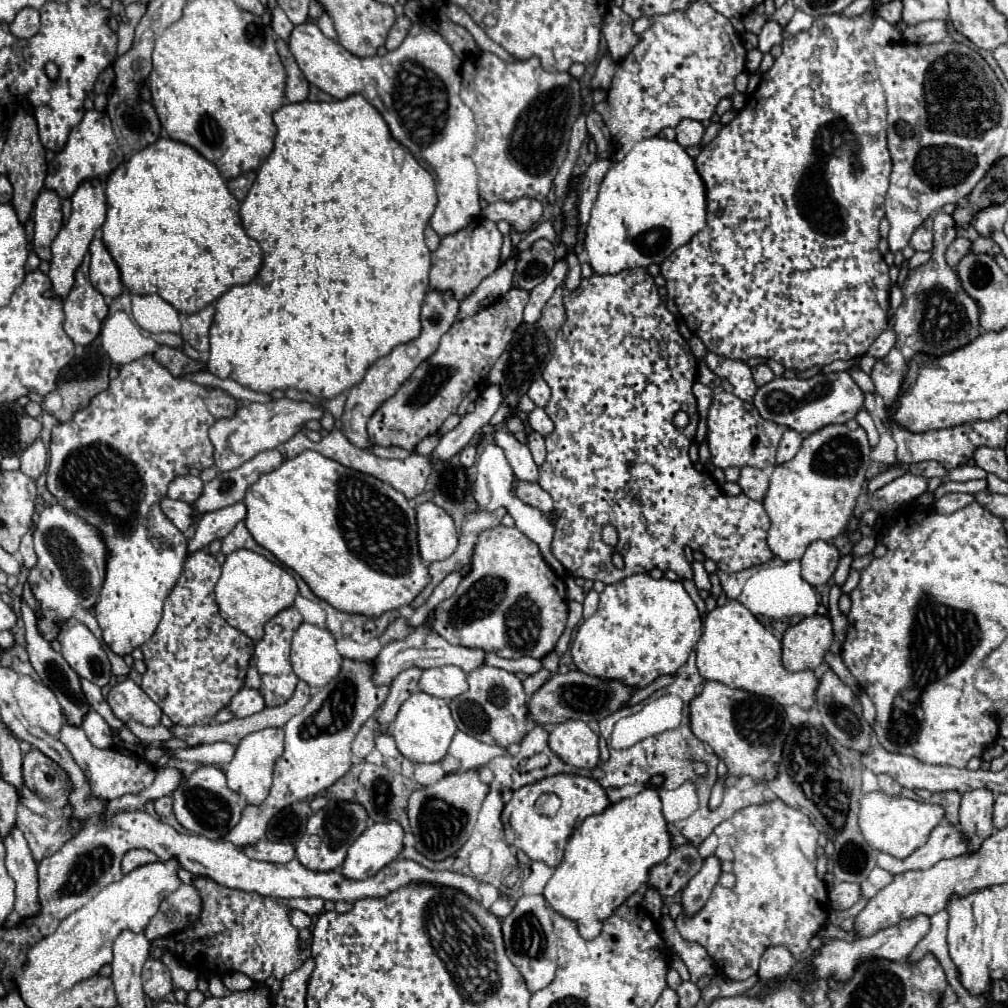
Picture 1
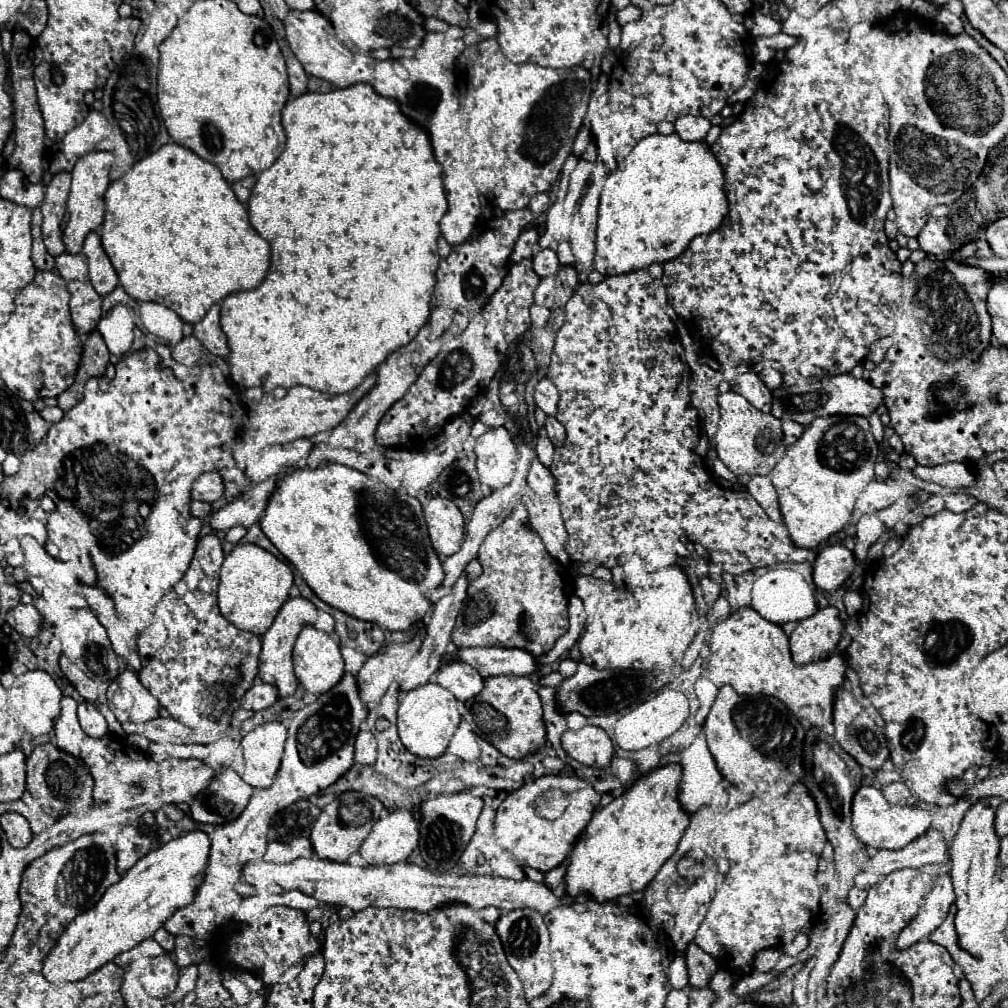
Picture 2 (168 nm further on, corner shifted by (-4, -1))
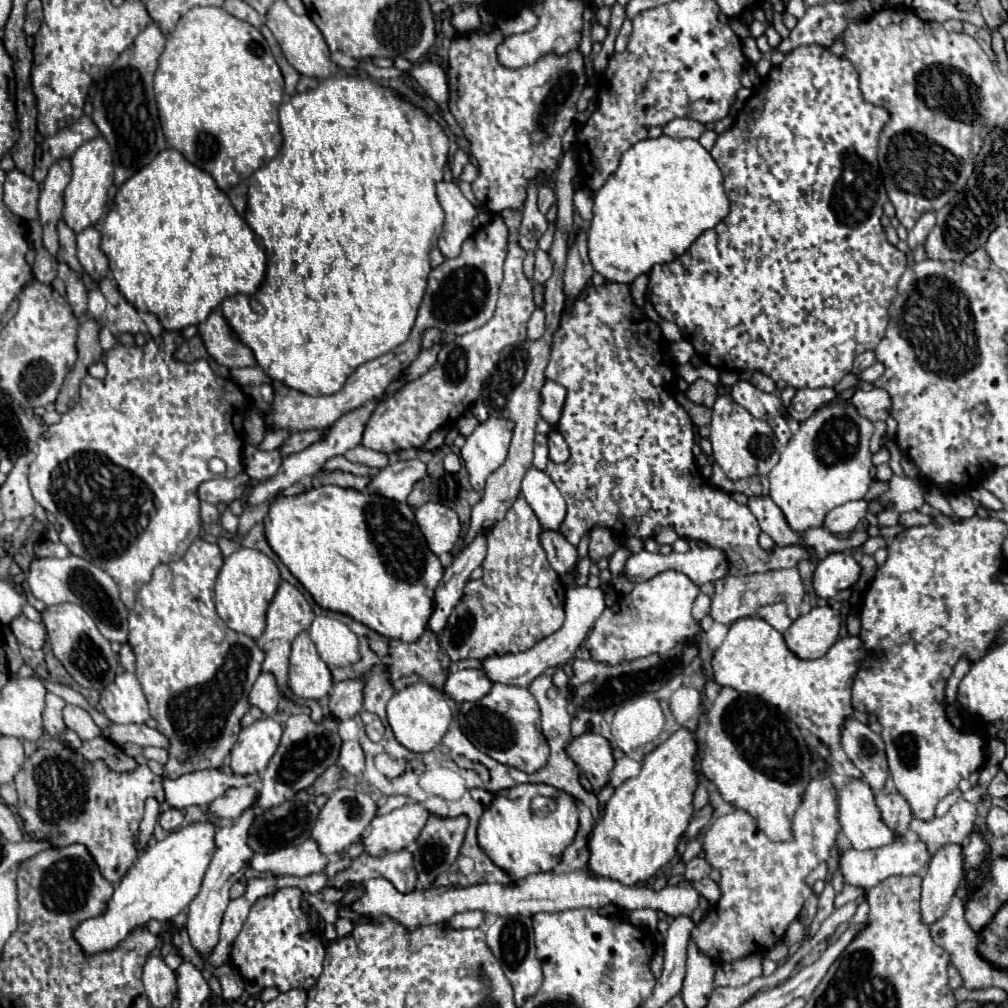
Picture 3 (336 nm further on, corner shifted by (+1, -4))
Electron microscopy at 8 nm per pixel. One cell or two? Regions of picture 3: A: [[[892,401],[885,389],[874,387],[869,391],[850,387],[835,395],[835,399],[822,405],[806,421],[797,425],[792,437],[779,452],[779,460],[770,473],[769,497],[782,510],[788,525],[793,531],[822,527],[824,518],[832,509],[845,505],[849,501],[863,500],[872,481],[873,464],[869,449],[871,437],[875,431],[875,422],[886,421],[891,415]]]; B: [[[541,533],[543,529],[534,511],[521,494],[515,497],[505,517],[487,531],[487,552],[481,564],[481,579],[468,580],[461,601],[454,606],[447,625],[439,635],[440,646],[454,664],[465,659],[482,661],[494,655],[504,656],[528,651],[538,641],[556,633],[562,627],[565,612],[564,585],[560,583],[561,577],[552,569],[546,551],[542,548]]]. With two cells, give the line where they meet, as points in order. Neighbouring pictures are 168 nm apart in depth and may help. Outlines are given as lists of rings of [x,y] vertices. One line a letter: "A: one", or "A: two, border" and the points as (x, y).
A: two, border (857, 389), (848, 400), (849, 403), (862, 416), (874, 422)
B: one

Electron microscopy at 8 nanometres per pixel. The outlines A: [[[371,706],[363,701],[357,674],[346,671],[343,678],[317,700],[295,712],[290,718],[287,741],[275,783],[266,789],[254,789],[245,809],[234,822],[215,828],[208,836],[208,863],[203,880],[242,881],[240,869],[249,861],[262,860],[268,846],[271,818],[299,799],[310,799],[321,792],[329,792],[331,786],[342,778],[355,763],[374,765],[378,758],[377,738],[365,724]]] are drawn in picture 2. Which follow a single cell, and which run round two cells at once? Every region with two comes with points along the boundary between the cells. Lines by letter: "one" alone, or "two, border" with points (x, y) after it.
A: two, border (361, 727), (355, 738), (353, 755), (356, 762)

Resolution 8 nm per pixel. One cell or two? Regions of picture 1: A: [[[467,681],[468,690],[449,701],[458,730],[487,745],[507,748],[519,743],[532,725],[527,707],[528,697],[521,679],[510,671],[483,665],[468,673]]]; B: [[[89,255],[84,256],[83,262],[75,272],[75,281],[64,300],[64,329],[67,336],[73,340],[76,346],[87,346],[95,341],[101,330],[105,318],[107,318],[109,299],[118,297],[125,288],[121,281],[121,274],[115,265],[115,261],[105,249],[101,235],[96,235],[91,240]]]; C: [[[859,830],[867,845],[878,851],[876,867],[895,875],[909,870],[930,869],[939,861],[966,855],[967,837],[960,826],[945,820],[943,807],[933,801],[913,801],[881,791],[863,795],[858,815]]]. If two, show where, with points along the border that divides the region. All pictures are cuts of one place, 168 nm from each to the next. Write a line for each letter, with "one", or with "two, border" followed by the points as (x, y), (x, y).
A: one
B: two, border (89, 255), (88, 279), (108, 299)
C: two, border (944, 820), (930, 832), (922, 845), (902, 858), (888, 852), (878, 852)

